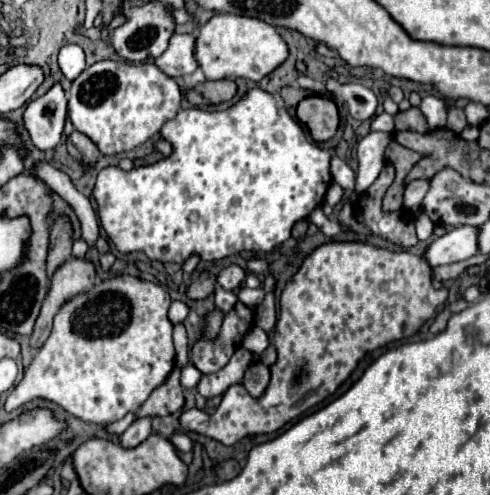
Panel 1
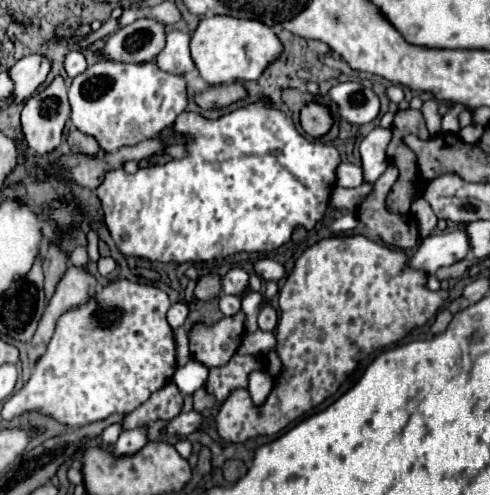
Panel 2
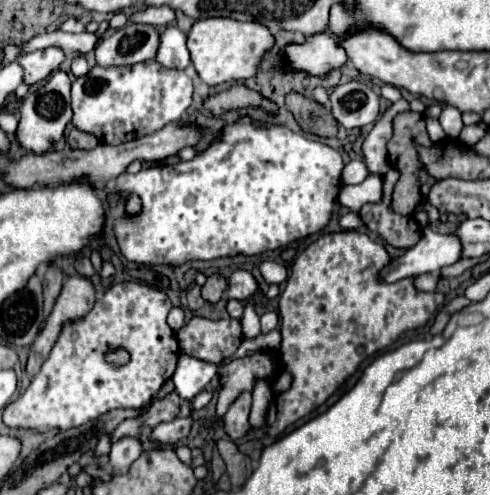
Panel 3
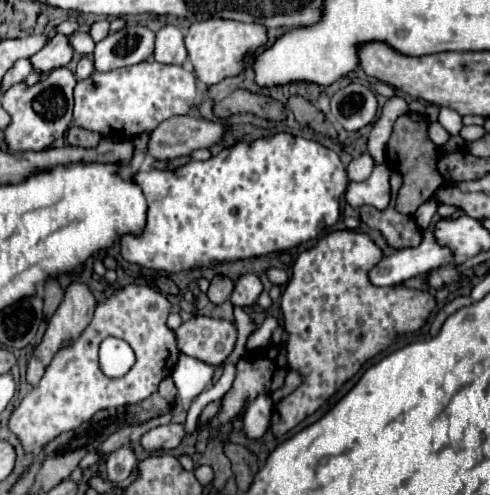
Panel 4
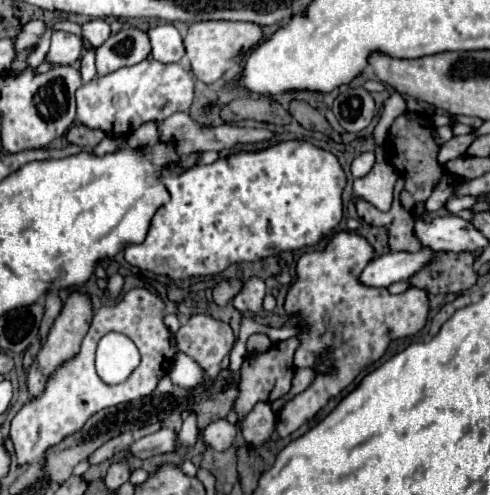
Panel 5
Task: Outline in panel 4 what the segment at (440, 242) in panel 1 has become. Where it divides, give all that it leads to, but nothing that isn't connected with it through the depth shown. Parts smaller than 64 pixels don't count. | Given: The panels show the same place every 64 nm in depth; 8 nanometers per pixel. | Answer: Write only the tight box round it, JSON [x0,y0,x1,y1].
[370,230,454,286]

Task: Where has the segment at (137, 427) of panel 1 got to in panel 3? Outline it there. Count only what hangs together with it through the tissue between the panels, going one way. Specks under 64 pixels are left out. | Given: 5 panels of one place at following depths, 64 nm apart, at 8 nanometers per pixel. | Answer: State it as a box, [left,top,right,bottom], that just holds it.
[108,438,142,472]

